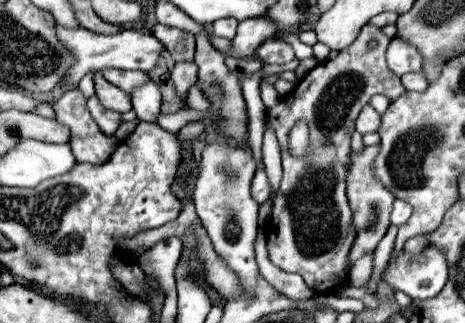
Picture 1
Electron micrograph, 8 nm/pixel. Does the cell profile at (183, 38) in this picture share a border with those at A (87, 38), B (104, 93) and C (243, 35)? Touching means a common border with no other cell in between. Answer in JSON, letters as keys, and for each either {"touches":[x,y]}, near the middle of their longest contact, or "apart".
{"A":{"touches":[158,40]},"B":"apart","C":"apart"}

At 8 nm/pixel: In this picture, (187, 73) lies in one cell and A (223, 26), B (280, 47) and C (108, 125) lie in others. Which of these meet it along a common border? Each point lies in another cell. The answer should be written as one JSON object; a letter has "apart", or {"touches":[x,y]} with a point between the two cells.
{"A":"apart","B":"apart","C":"apart"}

